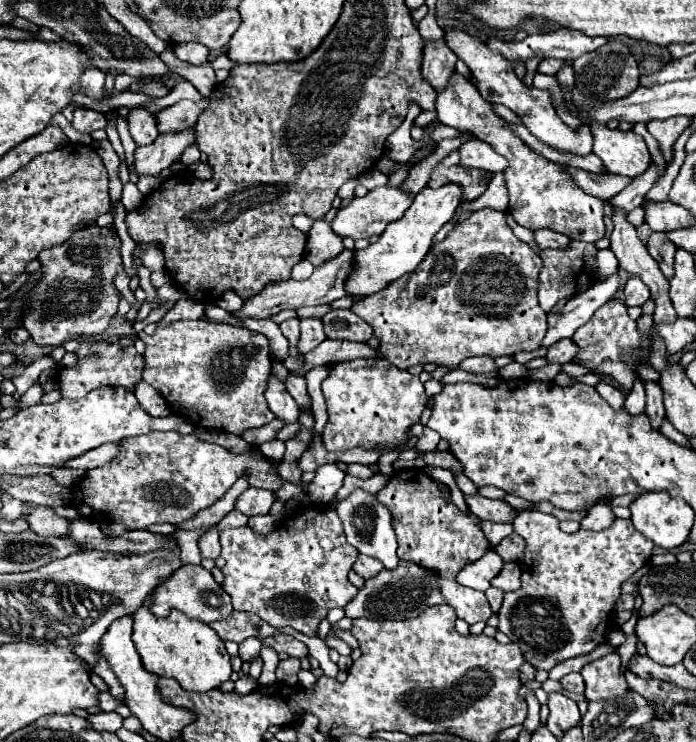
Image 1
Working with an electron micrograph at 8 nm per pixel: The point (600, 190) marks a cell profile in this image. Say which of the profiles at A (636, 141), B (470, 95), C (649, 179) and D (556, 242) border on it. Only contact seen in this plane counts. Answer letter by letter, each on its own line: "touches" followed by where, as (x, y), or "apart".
A: touches (618, 174)
B: touches (580, 186)
C: touches (621, 190)
D: apart

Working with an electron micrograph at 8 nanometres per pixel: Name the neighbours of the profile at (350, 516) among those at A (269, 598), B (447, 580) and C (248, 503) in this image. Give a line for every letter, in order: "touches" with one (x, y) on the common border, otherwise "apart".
A: touches (342, 521)
B: touches (391, 523)
C: apart

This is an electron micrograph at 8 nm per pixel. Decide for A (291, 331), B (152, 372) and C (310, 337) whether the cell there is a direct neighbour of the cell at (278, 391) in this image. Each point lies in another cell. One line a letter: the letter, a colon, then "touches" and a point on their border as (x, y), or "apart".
A: apart
B: touches (265, 398)
C: apart

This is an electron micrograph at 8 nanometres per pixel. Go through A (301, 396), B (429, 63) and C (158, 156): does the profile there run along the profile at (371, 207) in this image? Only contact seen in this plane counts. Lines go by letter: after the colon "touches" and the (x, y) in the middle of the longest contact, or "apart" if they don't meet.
A: apart
B: apart
C: apart

